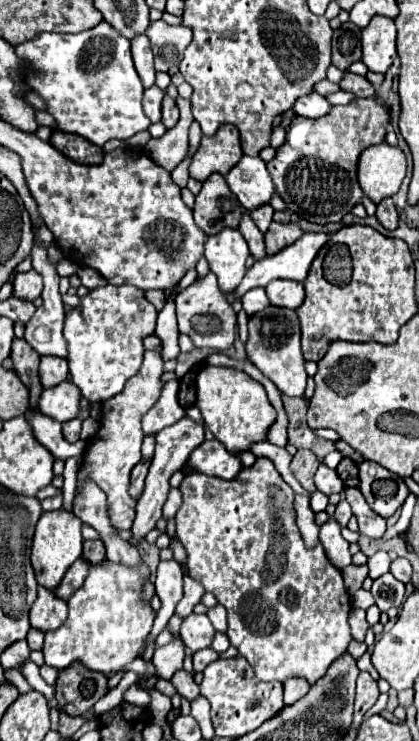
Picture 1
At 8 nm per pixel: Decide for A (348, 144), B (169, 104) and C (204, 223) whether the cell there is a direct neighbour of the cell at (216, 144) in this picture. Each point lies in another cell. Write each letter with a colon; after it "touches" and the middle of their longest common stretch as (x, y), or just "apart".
A: apart
B: apart
C: touches (212, 175)

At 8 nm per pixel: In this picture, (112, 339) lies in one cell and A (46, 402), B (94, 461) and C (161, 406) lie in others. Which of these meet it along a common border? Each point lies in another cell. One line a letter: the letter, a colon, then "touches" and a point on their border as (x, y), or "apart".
A: touches (77, 387)
B: touches (128, 380)
C: apart

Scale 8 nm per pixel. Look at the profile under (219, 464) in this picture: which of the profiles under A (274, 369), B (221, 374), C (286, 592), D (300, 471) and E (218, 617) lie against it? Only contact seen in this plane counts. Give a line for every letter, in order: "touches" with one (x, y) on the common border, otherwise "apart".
A: apart
B: touches (225, 447)
C: touches (218, 476)
D: apart
E: apart

